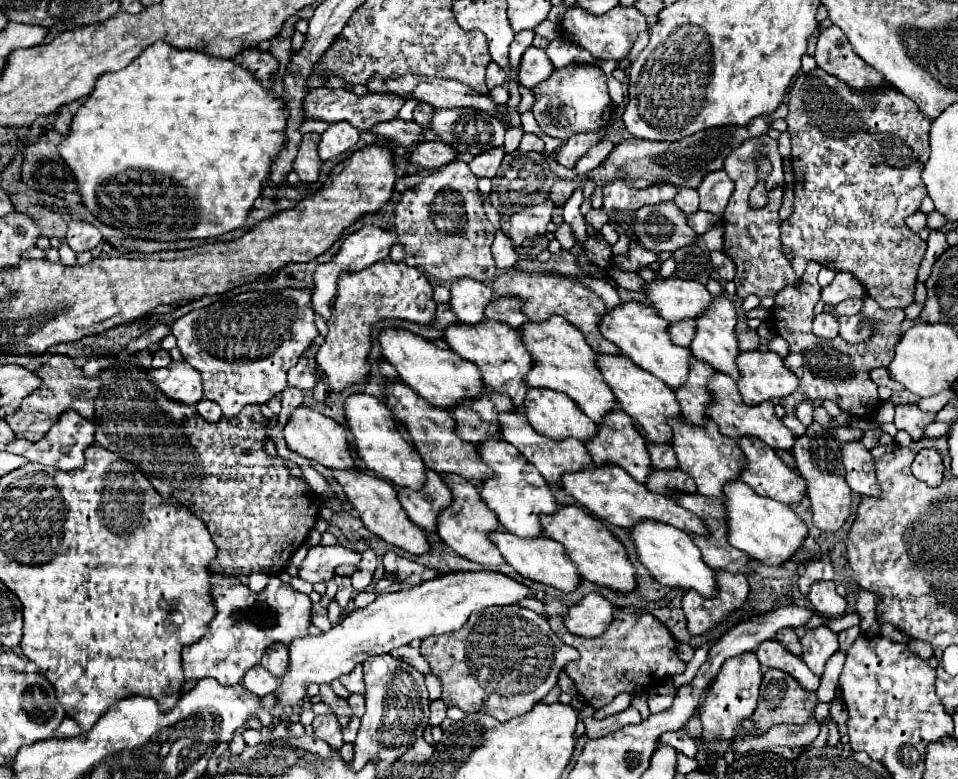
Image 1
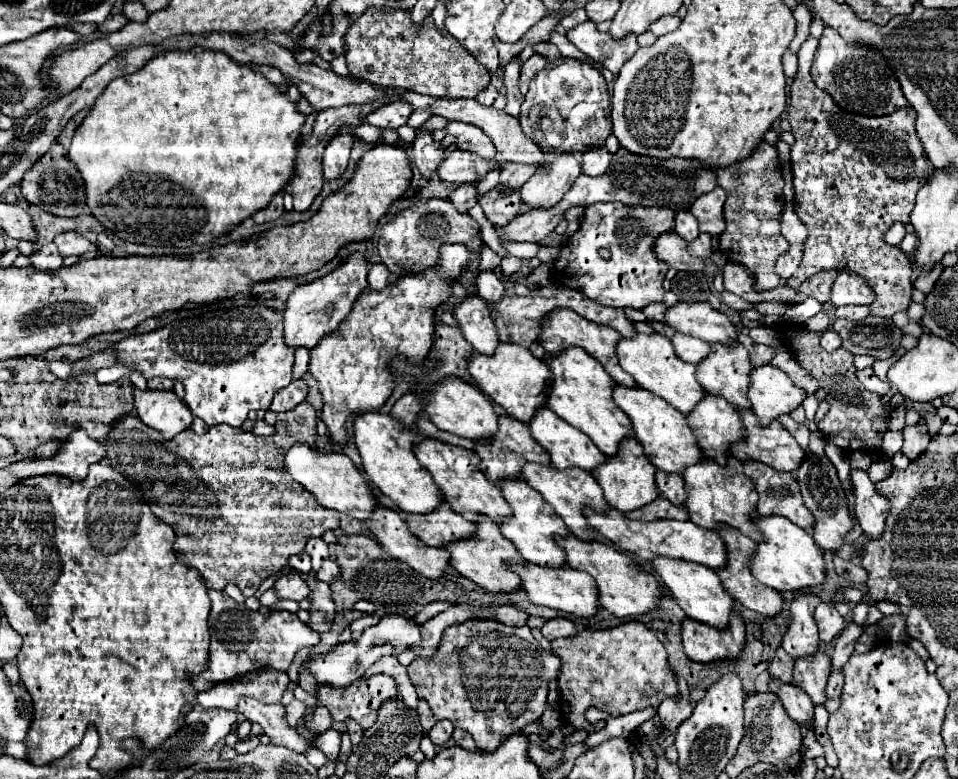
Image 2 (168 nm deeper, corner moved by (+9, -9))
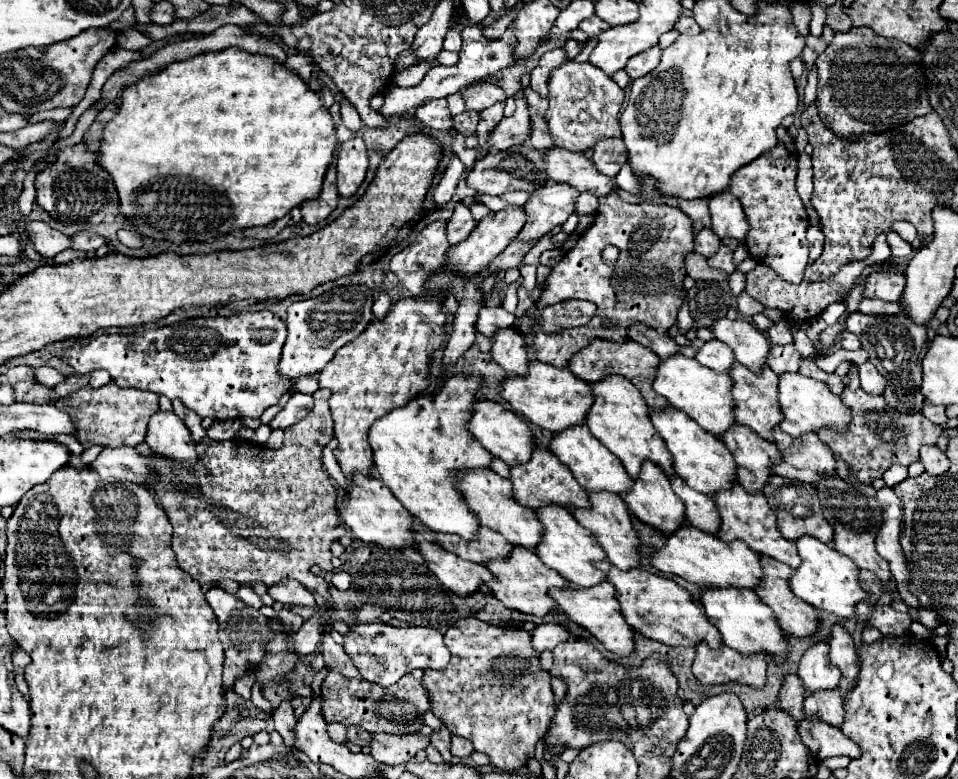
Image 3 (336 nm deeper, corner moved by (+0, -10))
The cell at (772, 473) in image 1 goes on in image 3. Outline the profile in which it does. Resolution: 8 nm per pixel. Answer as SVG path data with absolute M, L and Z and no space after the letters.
M772 476L770 482L764 486L764 496L766 496L770 508L778 516L778 528L780 528L784 538L796 540L796 536L816 536L824 544L832 542L834 532L832 532L832 526L828 524L828 520L822 514L820 500L816 496L814 486L794 482L794 480L788 480L788 478L780 478L780 476Z

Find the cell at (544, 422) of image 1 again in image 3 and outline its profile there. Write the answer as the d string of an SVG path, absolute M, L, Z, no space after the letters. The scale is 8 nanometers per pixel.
M572 426L572 428L568 428L560 434L554 434L550 448L558 456L558 460L570 468L576 482L586 492L592 494L592 492L606 490L606 492L612 492L612 494L618 494L618 496L626 496L632 490L634 480L628 476L622 462L600 440L596 440L586 426Z

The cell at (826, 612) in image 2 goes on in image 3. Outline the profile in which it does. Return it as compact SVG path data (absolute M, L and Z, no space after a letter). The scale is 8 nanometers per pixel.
M834 626L832 628L832 640L830 640L830 662L840 668L842 676L848 680L848 686L856 684L858 672L860 672L860 656L856 652L852 636L842 628Z

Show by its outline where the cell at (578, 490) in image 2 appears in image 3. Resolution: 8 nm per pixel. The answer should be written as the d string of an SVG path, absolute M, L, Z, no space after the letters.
M596 492L596 494L590 494L590 502L592 502L590 510L582 510L582 508L572 510L574 518L598 538L600 546L604 548L604 552L608 554L608 560L614 566L618 566L620 570L638 568L640 566L640 538L636 536L636 530L632 528L628 508L622 496L610 494L610 492Z

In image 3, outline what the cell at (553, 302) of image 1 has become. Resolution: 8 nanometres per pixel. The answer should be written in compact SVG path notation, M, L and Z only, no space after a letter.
M594 340L590 346L586 346L586 348L582 348L582 352L578 352L576 356L574 356L574 360L570 362L570 372L574 372L578 378L582 378L584 382L596 382L596 380L600 380L600 378L606 378L606 376L612 376L612 374L618 374L618 376L624 376L624 378L628 378L640 392L642 392L642 396L644 396L644 400L646 400L646 404L650 406L650 408L658 408L658 410L662 410L662 408L666 408L668 406L668 400L664 400L662 396L658 396L654 390L652 390L652 380L656 378L656 368L658 368L658 364L660 364L660 358L652 352L652 350L648 350L648 348L644 348L642 344L638 344L638 342L634 342L634 340L628 340L628 342L624 342L624 344L616 344L616 342L606 342L606 340Z

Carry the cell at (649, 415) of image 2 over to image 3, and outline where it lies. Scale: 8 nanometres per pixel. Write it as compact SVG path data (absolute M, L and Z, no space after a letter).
M668 406L666 410L652 410L650 420L658 434L664 438L670 454L674 456L674 470L676 474L696 492L714 496L720 490L732 488L736 482L736 462L732 460L732 454L728 448L724 448L724 442L716 436L704 432L688 414Z

